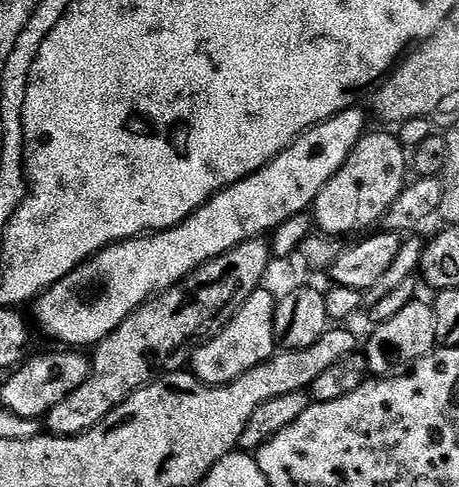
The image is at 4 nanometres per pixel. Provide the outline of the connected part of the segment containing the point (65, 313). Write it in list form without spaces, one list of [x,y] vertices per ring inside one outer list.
[[[354,106],[321,124],[314,124],[270,164],[238,184],[231,185],[224,192],[212,196],[203,207],[192,212],[181,224],[167,228],[164,232],[134,236],[132,240],[109,244],[102,252],[84,260],[78,268],[71,270],[71,274],[67,274],[67,278],[55,282],[37,297],[32,305],[32,319],[35,324],[37,319],[36,327],[41,327],[51,339],[58,340],[61,343],[58,345],[61,346],[96,346],[103,338],[112,334],[136,308],[148,302],[151,297],[160,296],[168,288],[174,288],[182,278],[190,276],[199,266],[239,246],[245,240],[255,240],[272,233],[273,229],[290,220],[295,214],[312,209],[313,202],[325,183],[341,169],[353,147],[367,131],[365,116],[359,109],[360,107]]]

